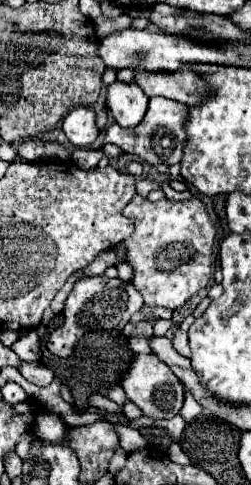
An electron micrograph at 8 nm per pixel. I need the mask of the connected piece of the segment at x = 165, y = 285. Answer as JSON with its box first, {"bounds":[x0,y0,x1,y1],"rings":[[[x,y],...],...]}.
{"bounds":[121,195,215,311],"rings":[[[135,195],[123,209],[123,215],[133,221],[135,231],[121,243],[121,247],[133,267],[131,285],[143,295],[145,305],[175,311],[191,295],[207,287],[211,279],[215,227],[199,199],[193,197],[183,203],[165,199],[153,203],[143,195]]]}

